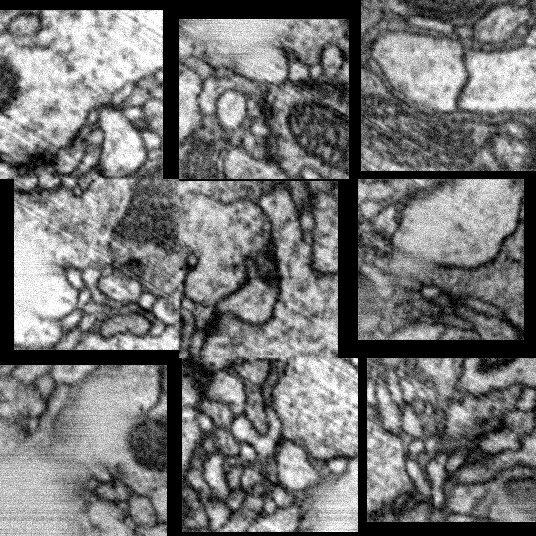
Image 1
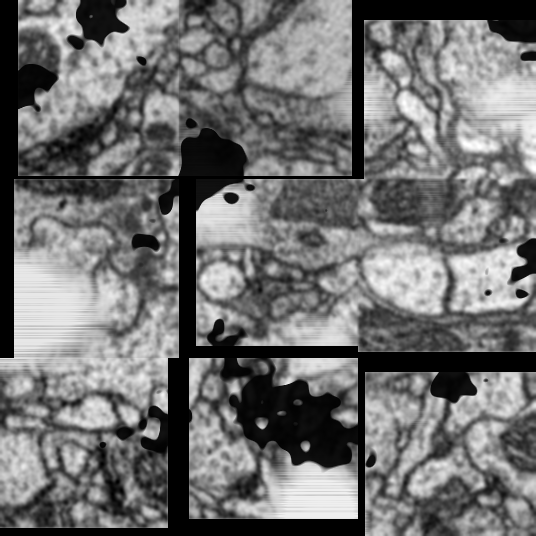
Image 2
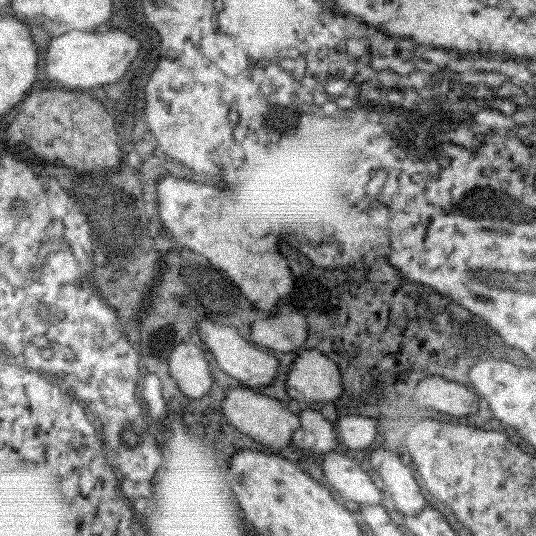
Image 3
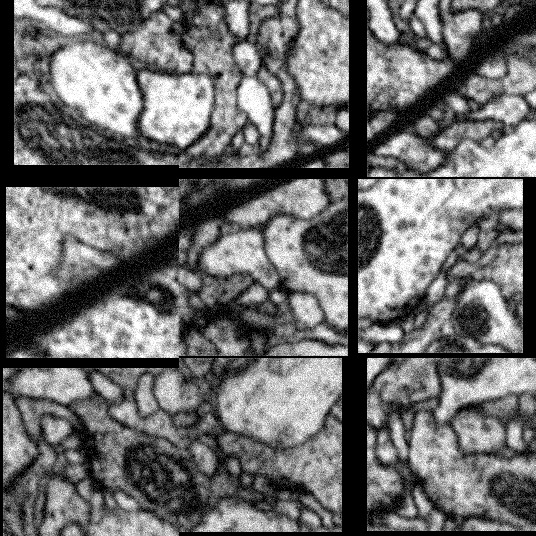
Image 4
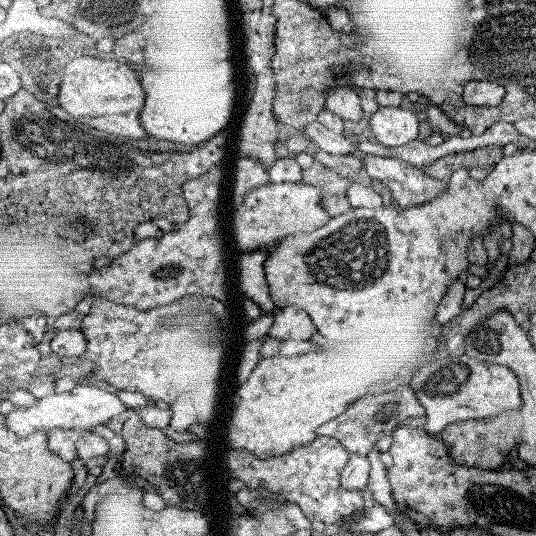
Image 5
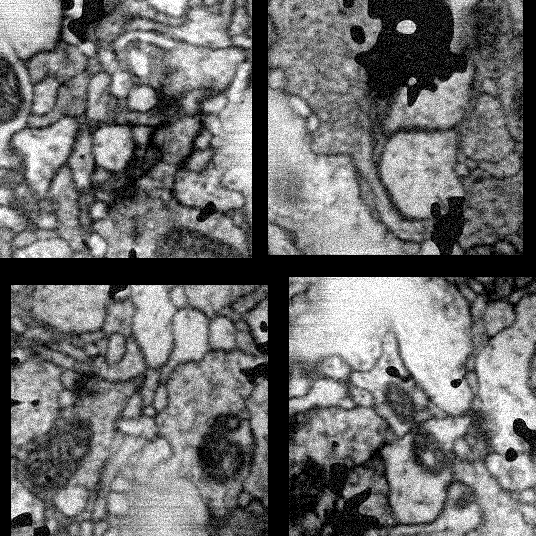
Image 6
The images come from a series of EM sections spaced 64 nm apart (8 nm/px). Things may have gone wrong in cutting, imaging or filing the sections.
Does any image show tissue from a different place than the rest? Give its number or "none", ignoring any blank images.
3

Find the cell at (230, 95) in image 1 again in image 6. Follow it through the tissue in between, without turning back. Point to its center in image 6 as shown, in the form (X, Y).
(115, 351)

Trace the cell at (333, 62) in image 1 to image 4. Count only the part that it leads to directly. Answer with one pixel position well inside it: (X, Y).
(144, 396)

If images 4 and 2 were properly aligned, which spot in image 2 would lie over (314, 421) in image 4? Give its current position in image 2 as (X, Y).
(347, 69)

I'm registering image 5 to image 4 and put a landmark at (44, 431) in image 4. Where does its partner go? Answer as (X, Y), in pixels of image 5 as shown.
(74, 451)

